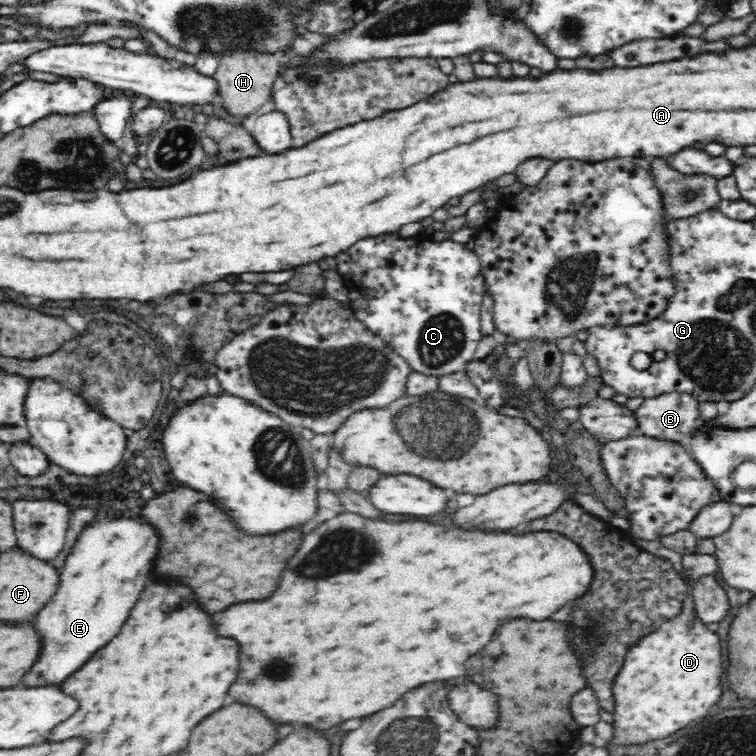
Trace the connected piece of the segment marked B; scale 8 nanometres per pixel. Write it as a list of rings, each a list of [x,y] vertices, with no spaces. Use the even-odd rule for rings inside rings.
[[[662,392],[658,396],[645,398],[634,410],[637,434],[646,435],[658,440],[685,443],[690,434],[702,426],[702,416],[698,410],[699,400],[687,392]]]

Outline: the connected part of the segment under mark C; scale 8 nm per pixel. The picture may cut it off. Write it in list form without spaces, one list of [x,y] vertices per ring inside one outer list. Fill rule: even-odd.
[[[394,232],[394,234],[384,234],[384,236],[378,236],[378,238],[366,238],[362,242],[356,242],[350,250],[346,250],[344,254],[338,254],[336,261],[336,270],[340,274],[344,286],[351,291],[349,299],[351,302],[350,309],[353,311],[355,317],[360,322],[363,322],[374,334],[380,335],[385,339],[385,342],[396,353],[409,362],[414,371],[441,377],[442,375],[465,370],[468,362],[472,361],[478,342],[480,344],[483,337],[480,332],[480,306],[482,306],[482,297],[484,296],[484,292],[486,292],[486,287],[485,278],[481,270],[481,262],[474,251],[469,250],[460,242],[446,240],[440,236],[436,239],[422,241],[416,239],[416,236],[400,238]]]

